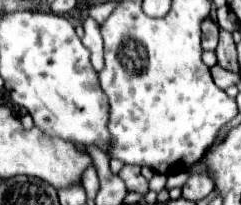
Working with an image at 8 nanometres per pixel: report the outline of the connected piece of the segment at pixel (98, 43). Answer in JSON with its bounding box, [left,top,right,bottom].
[83,17,103,71]

